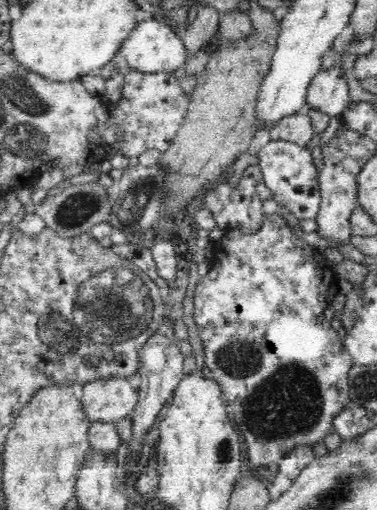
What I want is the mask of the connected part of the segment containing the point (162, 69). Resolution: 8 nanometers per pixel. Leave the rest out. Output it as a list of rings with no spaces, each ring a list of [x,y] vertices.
[[[154,19],[138,23],[122,45],[120,53],[126,59],[126,63],[131,70],[142,74],[174,74],[180,67],[186,65],[184,59],[188,59],[188,51],[186,51],[181,33]]]

